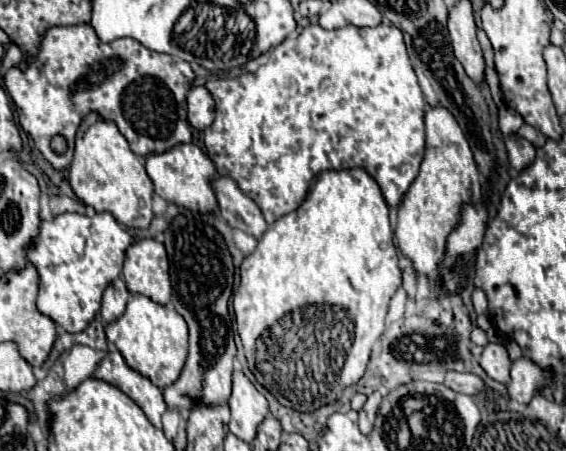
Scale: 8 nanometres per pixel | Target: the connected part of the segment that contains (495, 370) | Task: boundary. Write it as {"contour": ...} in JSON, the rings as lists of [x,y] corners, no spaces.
{"contour":[[[486,344],[478,362],[490,378],[494,378],[498,382],[504,382],[504,384],[510,380],[512,360],[510,360],[508,350],[506,350],[504,344]]]}

